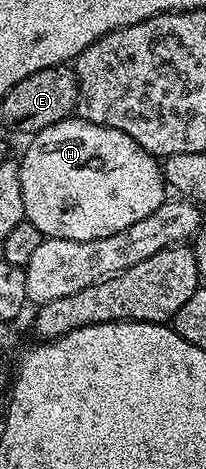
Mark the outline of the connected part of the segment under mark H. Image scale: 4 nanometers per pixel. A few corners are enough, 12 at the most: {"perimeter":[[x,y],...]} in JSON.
{"perimeter":[[75,116],[18,158],[24,217],[98,240],[166,200],[161,163]]}

